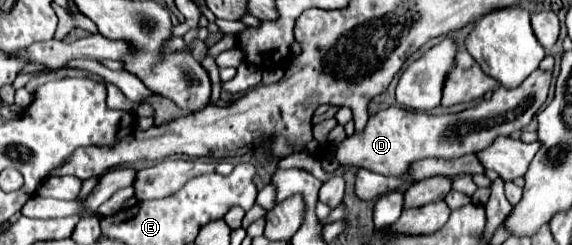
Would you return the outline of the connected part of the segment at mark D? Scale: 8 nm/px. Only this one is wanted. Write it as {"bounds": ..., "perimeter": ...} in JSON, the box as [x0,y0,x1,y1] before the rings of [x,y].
{"bounds":[337,69,551,177],"perimeter":[[[537,69],[517,89],[495,89],[489,101],[481,101],[455,115],[429,115],[407,111],[401,107],[387,107],[371,115],[365,129],[347,137],[337,147],[337,161],[343,165],[369,169],[385,177],[405,177],[409,165],[427,157],[455,159],[467,153],[477,153],[493,143],[495,137],[509,137],[531,123],[533,115],[547,101],[551,71]]]}

